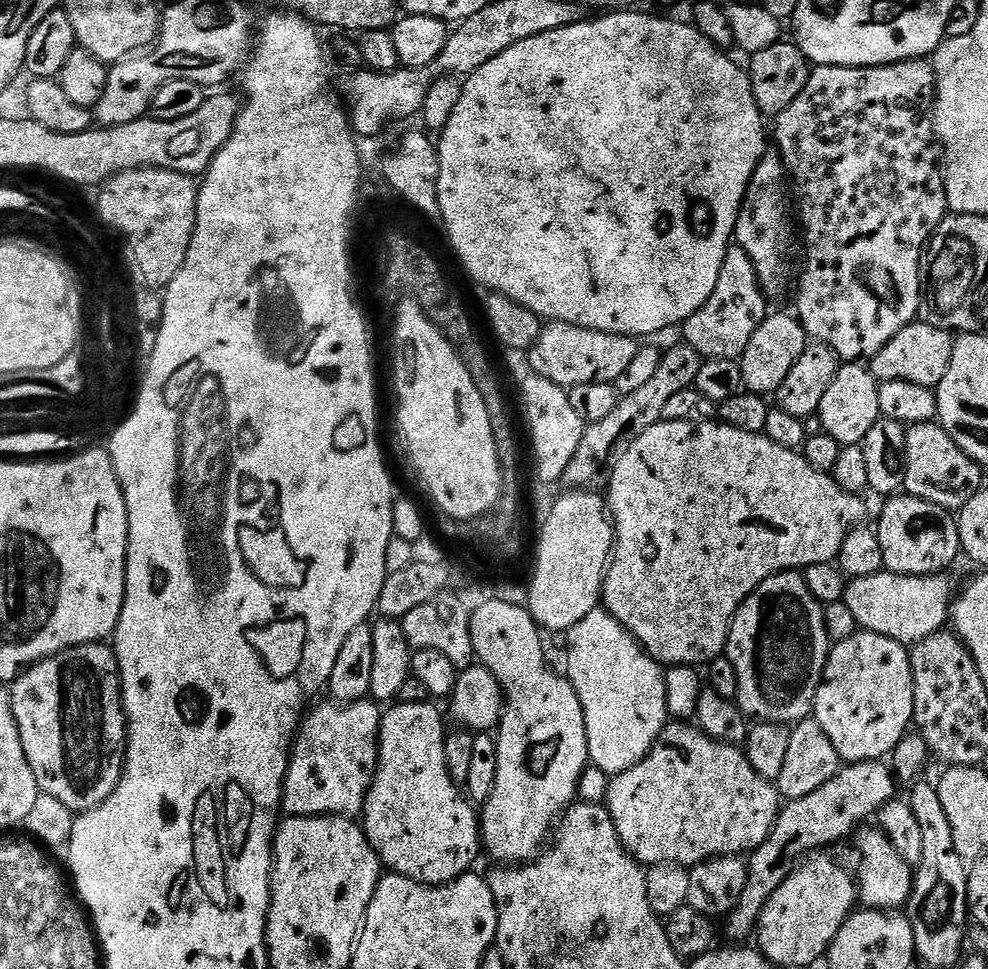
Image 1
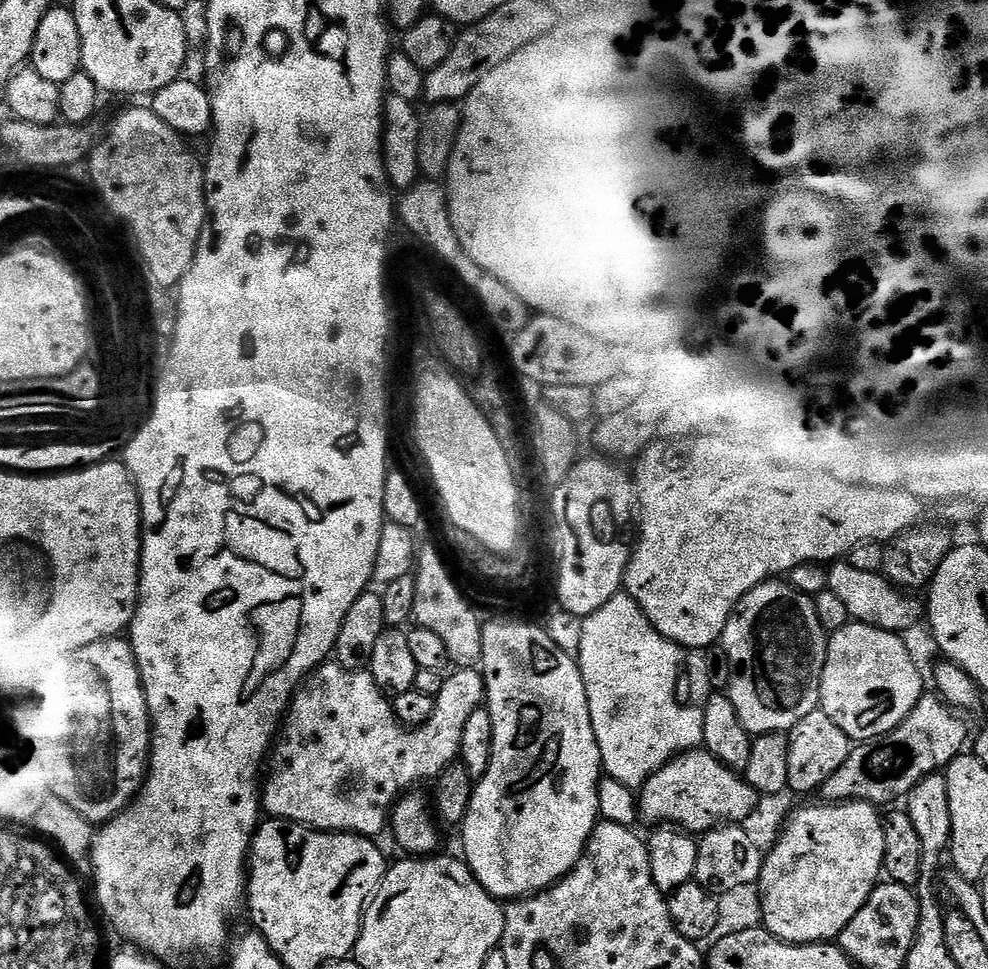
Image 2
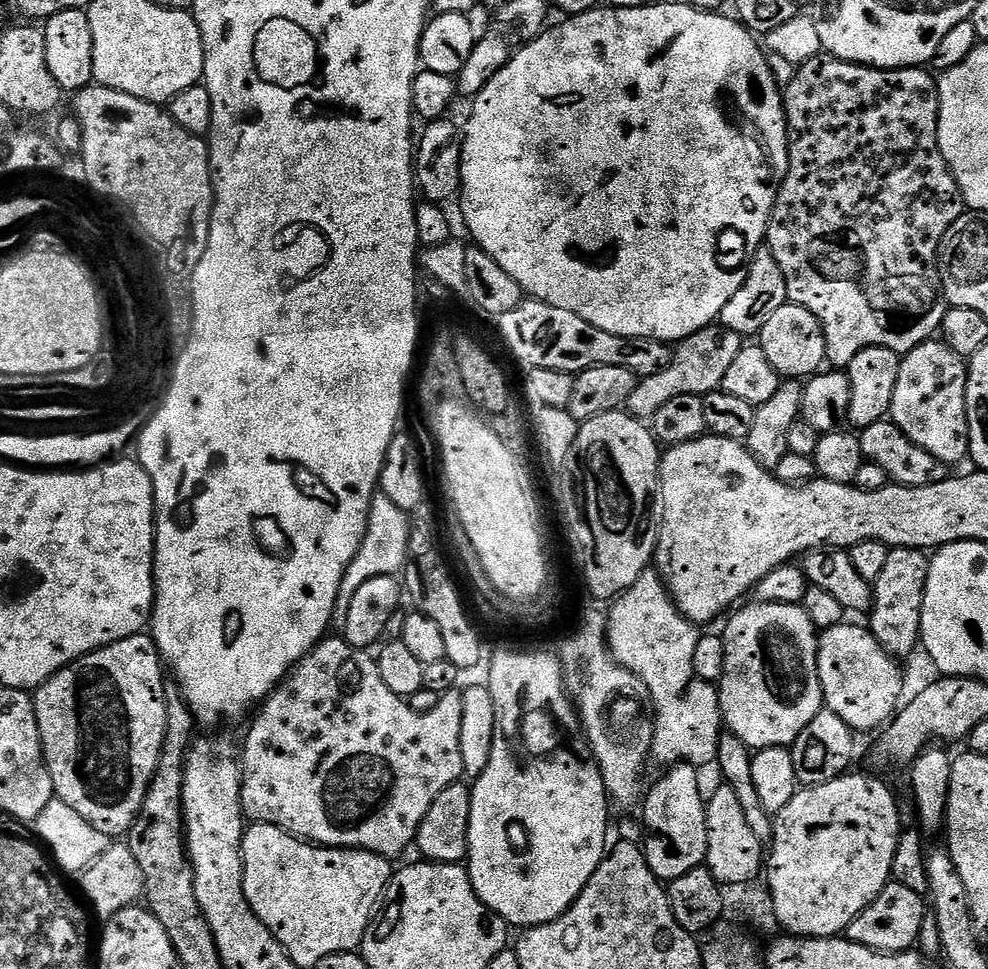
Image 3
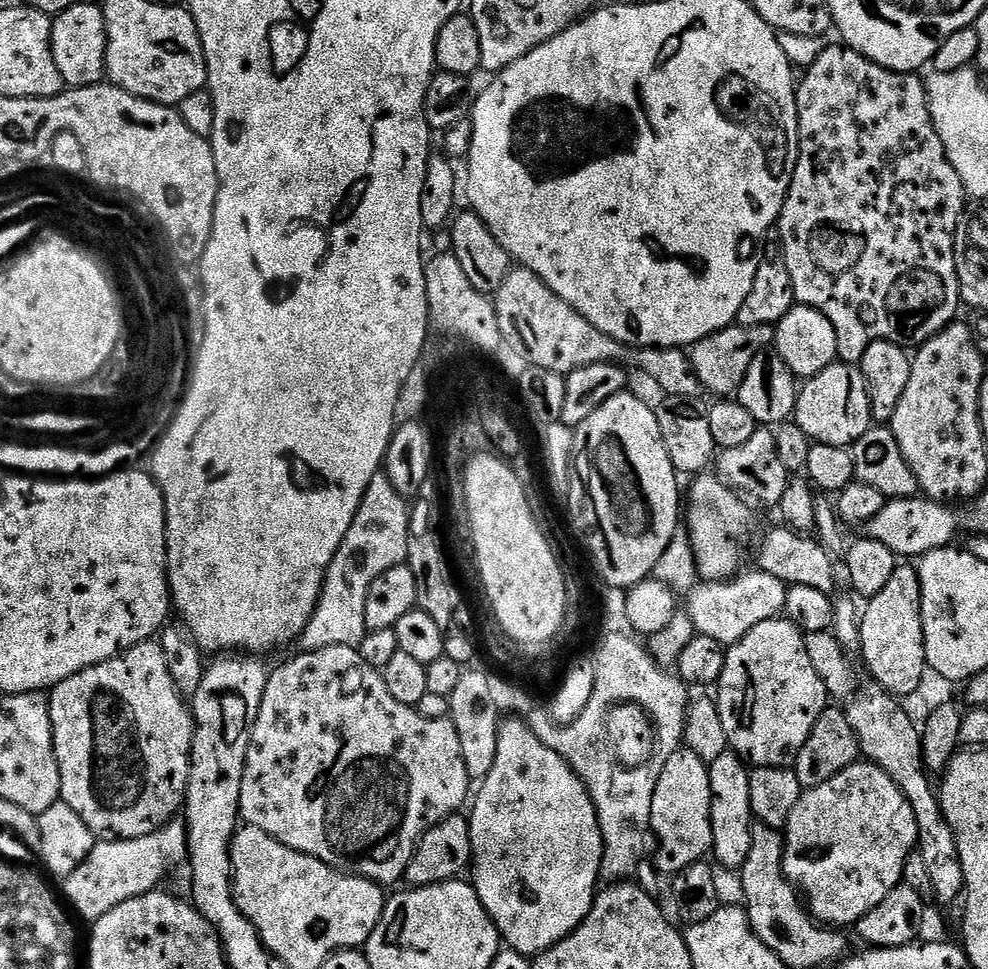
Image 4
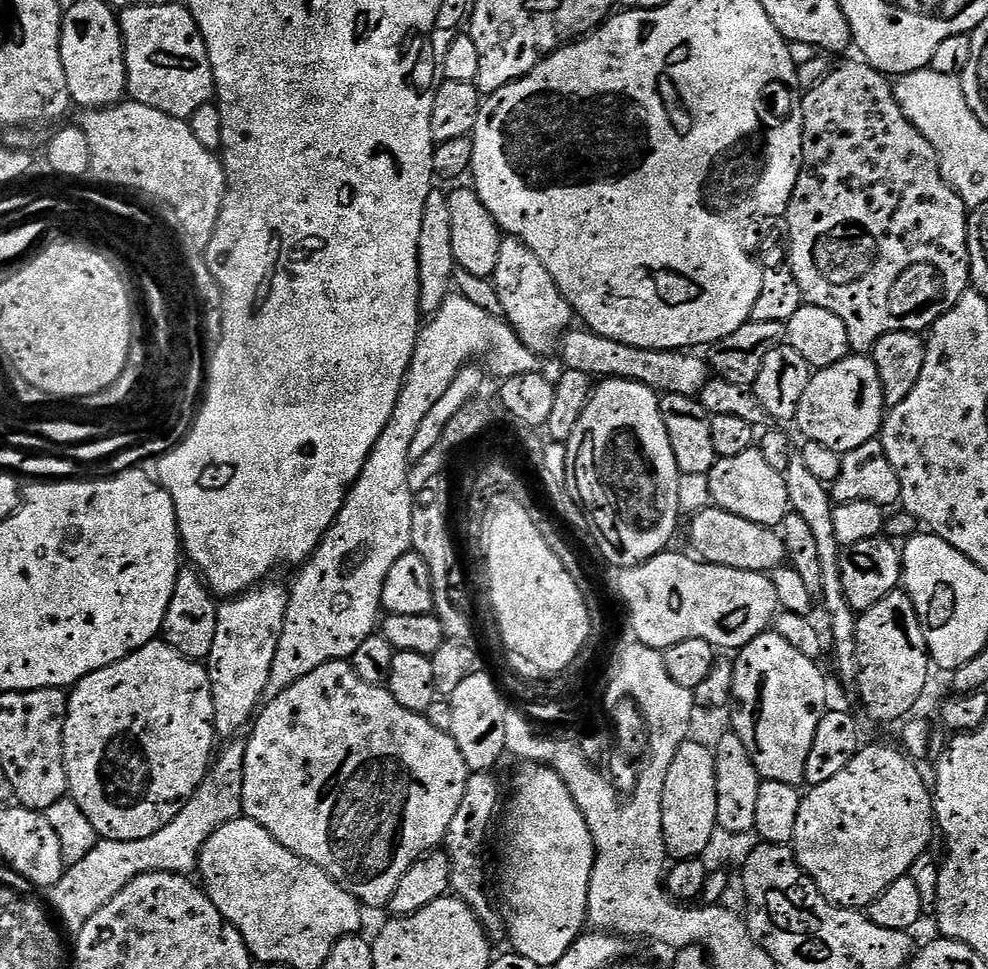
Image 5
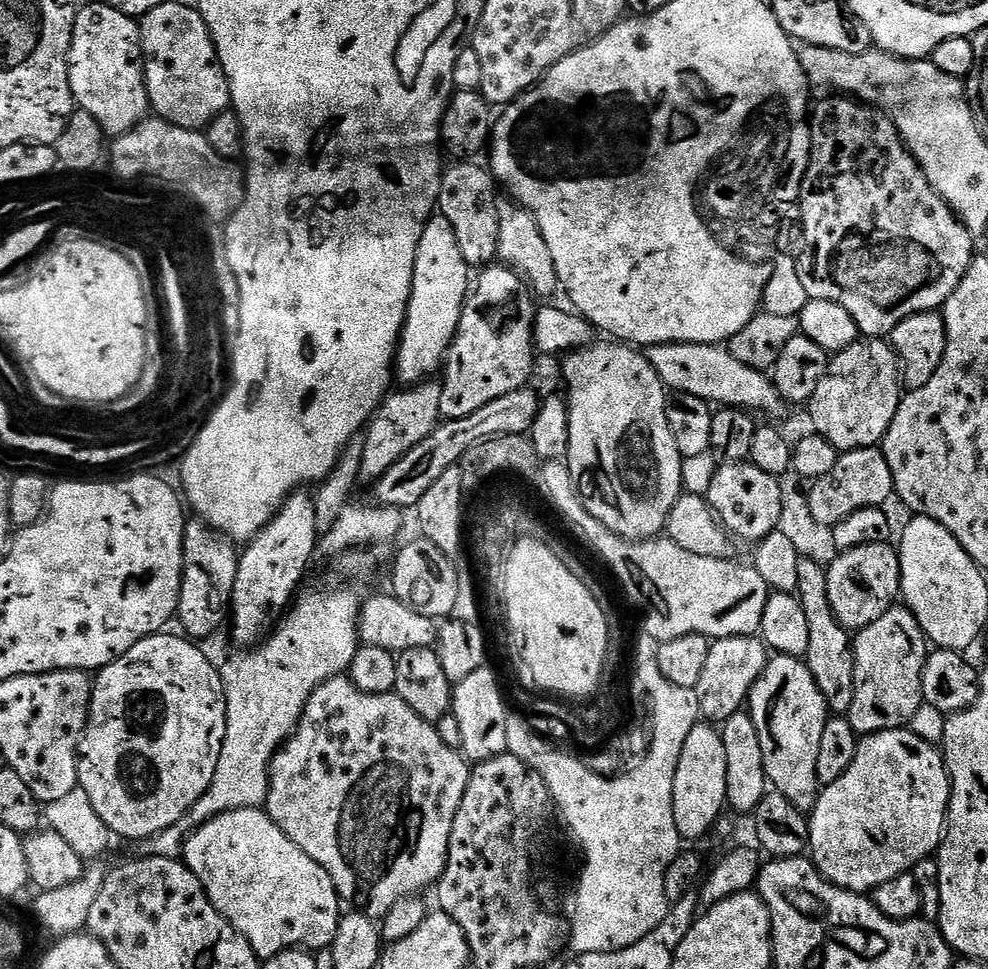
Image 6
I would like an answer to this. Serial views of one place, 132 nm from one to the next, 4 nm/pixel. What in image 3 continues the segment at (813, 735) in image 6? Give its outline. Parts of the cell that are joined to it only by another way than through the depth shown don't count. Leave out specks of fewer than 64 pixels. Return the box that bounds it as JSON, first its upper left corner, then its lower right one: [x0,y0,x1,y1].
[718,606,825,750]

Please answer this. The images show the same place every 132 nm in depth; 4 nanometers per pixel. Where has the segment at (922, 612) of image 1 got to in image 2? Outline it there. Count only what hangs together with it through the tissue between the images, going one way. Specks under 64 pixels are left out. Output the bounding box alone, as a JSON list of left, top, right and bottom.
[827,562,922,634]

